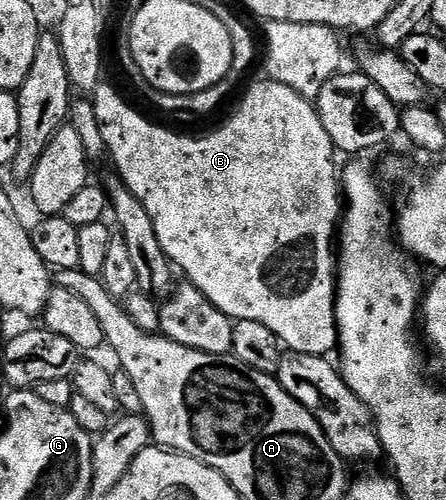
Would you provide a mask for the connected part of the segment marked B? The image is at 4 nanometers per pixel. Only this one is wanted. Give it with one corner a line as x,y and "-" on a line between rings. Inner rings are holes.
261,78
257,84
249,86
248,93
241,98
240,105
236,108
236,113
217,132
212,132
209,136
196,137
179,136
168,128
159,128
158,125
151,124
142,113
135,112
107,82
97,84
90,99
96,111
98,126
102,130
107,155
112,155
112,160
116,163
115,171
126,187
136,195
138,202
146,206
146,214
150,214
150,222
154,226
154,233
157,234
162,250
177,269
180,267
188,275
185,276
187,283
202,290
202,294
206,294
206,298
210,298
210,302
218,306
218,310
222,310
222,314
226,314
234,322
262,322
262,326
274,330
274,334
287,351
323,357
335,353
338,345
334,233
342,216
342,188
338,183
338,164
336,168
336,160
332,157
332,139
330,134
326,134
326,126
322,126
322,118
318,118
315,103
290,90
290,86
282,86
273,80

